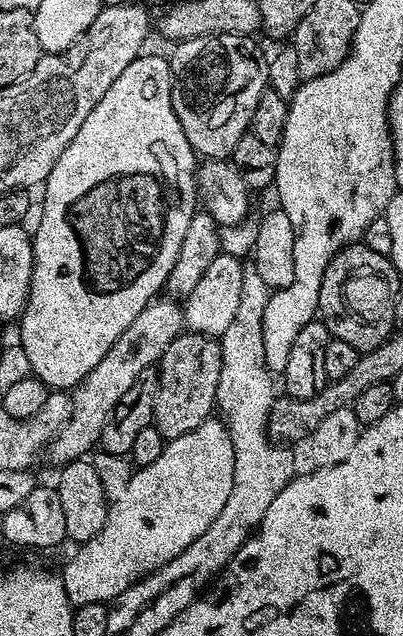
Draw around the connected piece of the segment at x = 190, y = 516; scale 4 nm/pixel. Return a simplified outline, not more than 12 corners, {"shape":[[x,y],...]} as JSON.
{"shape":[[217,418],[166,443],[65,564],[113,602],[183,554],[235,478]]}

